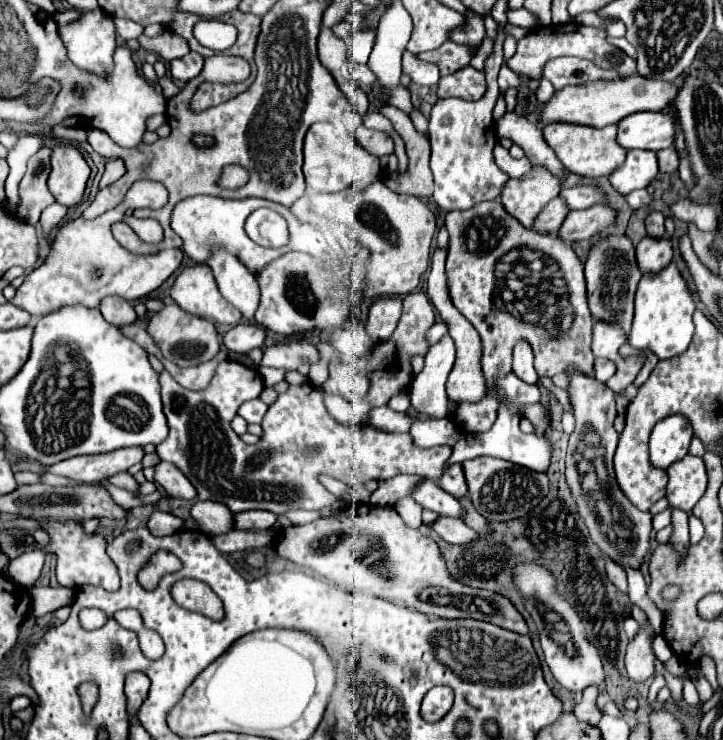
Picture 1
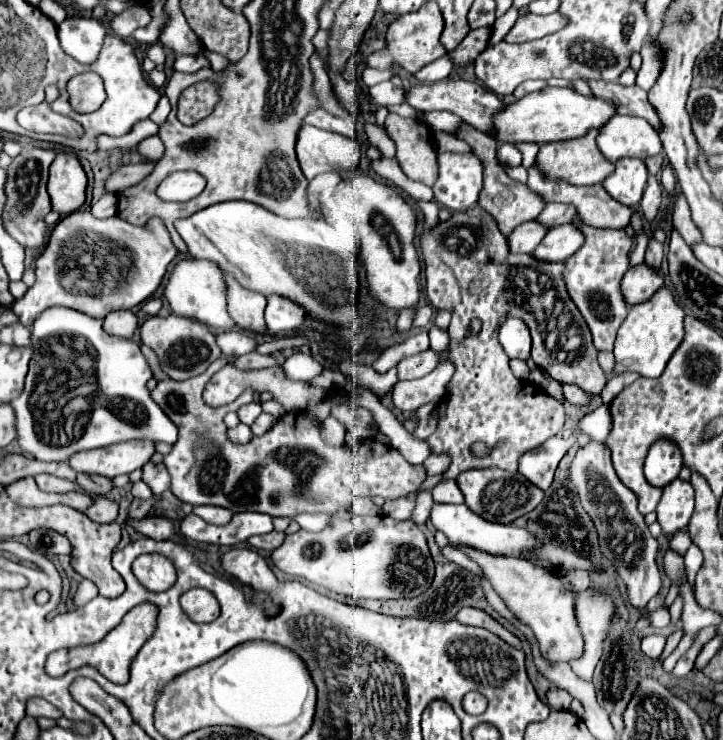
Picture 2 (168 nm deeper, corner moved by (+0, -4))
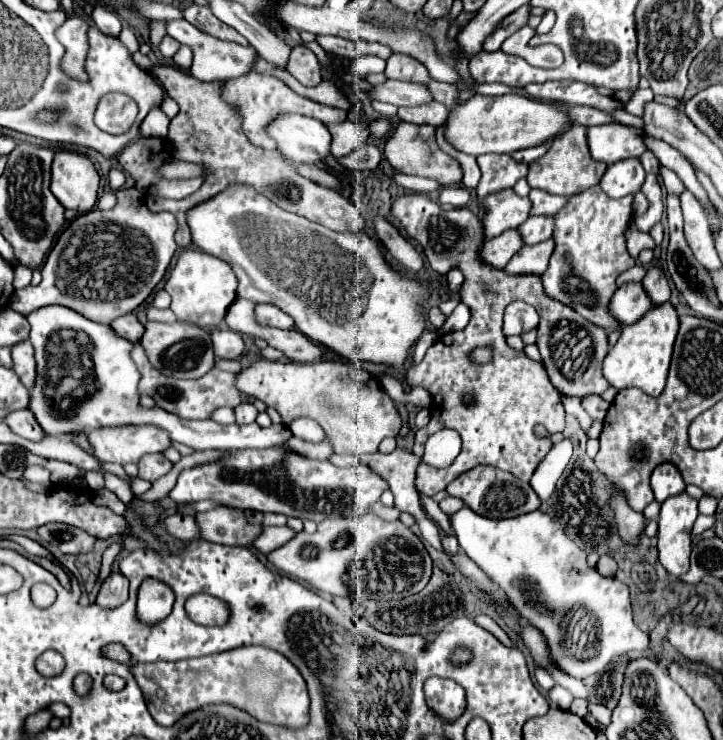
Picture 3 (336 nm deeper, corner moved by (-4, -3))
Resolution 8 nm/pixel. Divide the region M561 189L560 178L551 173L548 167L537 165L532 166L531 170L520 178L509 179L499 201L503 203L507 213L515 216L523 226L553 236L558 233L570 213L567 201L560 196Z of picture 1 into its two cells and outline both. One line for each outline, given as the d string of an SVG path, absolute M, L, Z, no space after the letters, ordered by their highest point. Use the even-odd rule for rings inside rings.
M532 166L520 178L509 179L501 192L500 202L511 216L532 229L545 205L560 195L560 178L546 166Z
M559 195L541 210L532 230L536 230L539 233L548 233L553 236L555 233L558 233L559 228L563 225L563 221L565 221L569 213L567 201Z

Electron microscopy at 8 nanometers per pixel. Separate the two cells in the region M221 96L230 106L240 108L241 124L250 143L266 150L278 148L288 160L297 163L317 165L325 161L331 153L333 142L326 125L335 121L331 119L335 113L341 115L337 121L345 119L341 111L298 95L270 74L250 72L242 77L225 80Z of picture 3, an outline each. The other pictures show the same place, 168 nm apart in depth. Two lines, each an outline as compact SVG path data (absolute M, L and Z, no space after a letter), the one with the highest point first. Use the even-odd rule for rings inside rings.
M250 72L246 73L246 75L243 75L242 77L225 80L224 87L221 90L221 96L222 100L227 101L227 104L230 104L230 106L240 108L241 124L243 124L244 133L247 135L248 141L250 141L250 143L256 147L266 150L273 150L273 148L276 148L275 139L273 139L271 134L268 133L268 126L271 125L272 120L279 119L279 117L287 116L288 114L299 114L303 115L304 117L318 119L318 121L321 121L321 123L324 123L324 125L327 126L329 126L331 121L335 121L335 119L331 119L331 115L335 115L335 113L337 113L337 115L341 115L337 121L345 119L341 111L337 111L337 109L331 109L331 107L328 105L321 105L322 103L316 103L315 101L312 101L312 99L298 95L279 78L276 78L270 74Z
M288 114L272 120L268 133L288 160L317 165L331 153L333 136L324 123L312 117Z

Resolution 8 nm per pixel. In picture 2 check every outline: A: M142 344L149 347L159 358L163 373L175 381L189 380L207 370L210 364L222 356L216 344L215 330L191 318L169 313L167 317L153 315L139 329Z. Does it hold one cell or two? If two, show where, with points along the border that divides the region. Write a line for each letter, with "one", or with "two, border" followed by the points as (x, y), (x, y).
A: one

